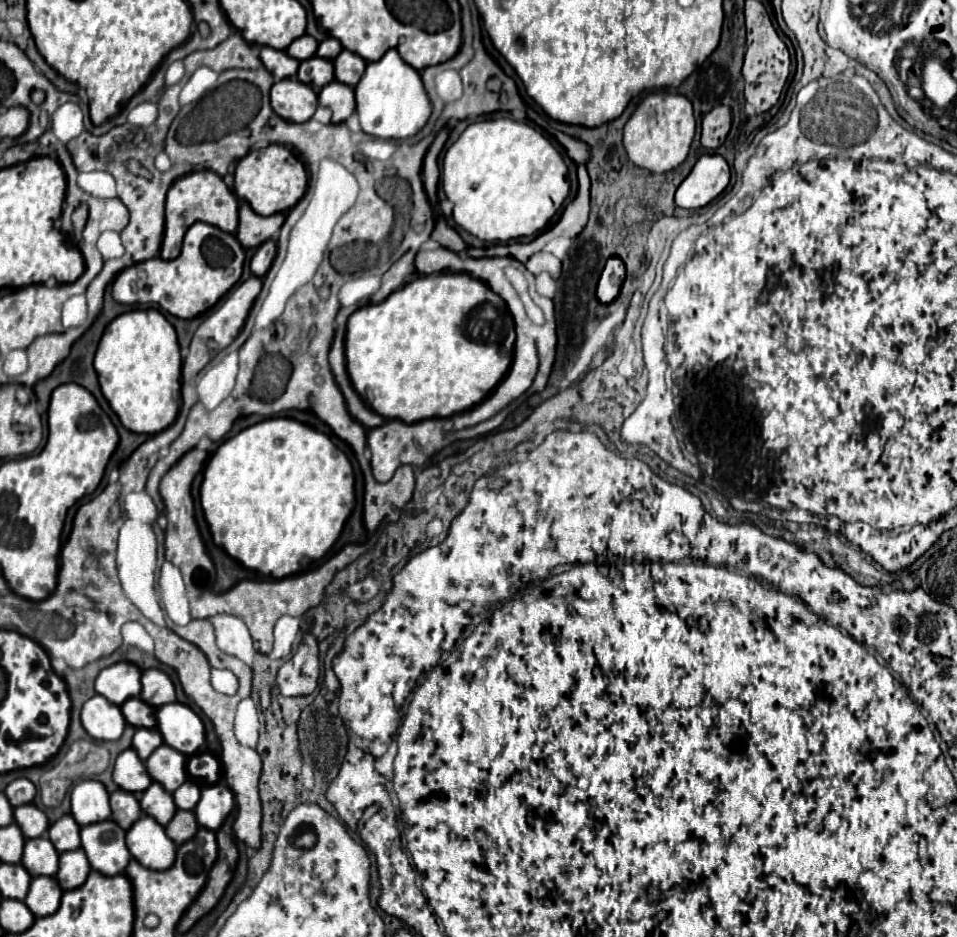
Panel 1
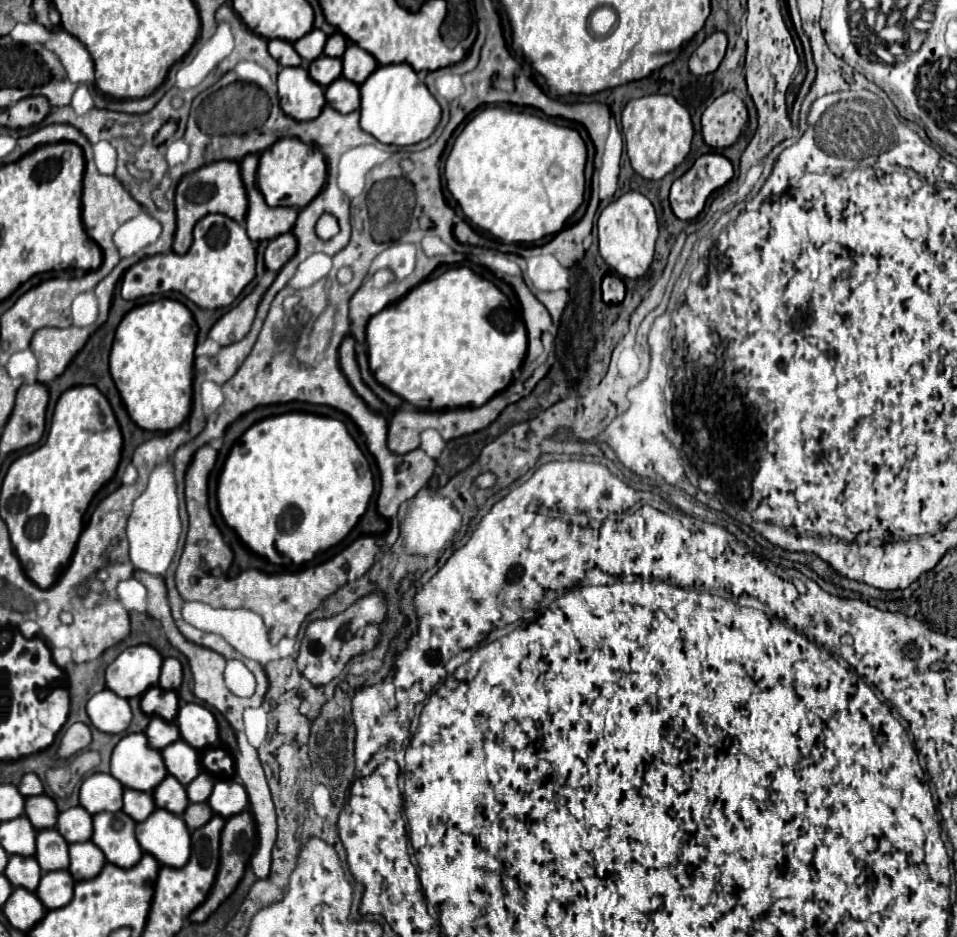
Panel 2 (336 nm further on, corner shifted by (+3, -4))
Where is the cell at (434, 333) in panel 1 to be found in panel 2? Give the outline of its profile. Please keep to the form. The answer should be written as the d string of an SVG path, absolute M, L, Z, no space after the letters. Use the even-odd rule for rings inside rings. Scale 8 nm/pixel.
M468 267L442 273L436 279L416 285L400 301L376 313L366 327L368 363L376 381L404 401L430 411L482 407L498 391L504 391L526 355L526 327L520 311L490 281L476 277Z

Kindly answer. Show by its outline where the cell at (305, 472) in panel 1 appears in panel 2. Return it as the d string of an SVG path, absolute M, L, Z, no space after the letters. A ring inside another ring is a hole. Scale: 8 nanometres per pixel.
M286 413L286 415L276 415L276 417L268 417L268 419L262 419L258 423L254 423L242 437L240 441L232 447L226 463L224 463L224 469L218 477L218 491L216 491L216 497L218 497L218 509L226 521L228 527L232 527L240 539L260 557L266 557L270 563L274 565L284 565L284 567L300 567L302 563L310 561L316 553L322 553L330 547L334 547L336 543L340 543L348 533L350 529L358 523L358 519L364 515L366 507L368 507L368 501L374 493L374 479L372 479L372 473L370 473L370 467L368 467L368 461L366 457L362 455L362 451L358 449L358 445L354 443L354 439L348 435L346 431L346 425L338 419L330 419L330 417L318 417L318 415L310 415L310 413Z

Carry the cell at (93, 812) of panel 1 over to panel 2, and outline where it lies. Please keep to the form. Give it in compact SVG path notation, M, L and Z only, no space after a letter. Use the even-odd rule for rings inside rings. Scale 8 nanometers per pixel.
M92 773L82 781L80 787L80 805L90 813L110 811L116 813L122 809L122 791L124 787L108 773Z

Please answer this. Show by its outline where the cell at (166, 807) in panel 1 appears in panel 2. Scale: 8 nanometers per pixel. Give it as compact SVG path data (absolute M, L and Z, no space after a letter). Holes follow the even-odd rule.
M172 775L164 777L164 781L152 791L154 803L160 809L166 809L174 815L182 815L184 809L188 807L188 795L184 785L180 785Z

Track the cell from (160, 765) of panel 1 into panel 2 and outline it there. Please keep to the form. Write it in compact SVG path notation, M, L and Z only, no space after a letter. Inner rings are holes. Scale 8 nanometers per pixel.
M180 739L168 745L168 749L162 749L162 759L164 759L168 773L176 777L184 787L192 779L196 779L198 773L202 771L196 749L192 749L190 745L184 745L184 741Z

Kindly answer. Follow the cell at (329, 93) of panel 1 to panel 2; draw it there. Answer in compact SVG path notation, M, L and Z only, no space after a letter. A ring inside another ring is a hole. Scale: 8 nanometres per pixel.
M344 77L336 79L332 85L326 87L326 101L340 113L350 113L360 107L360 93L358 87L350 81L344 81Z

